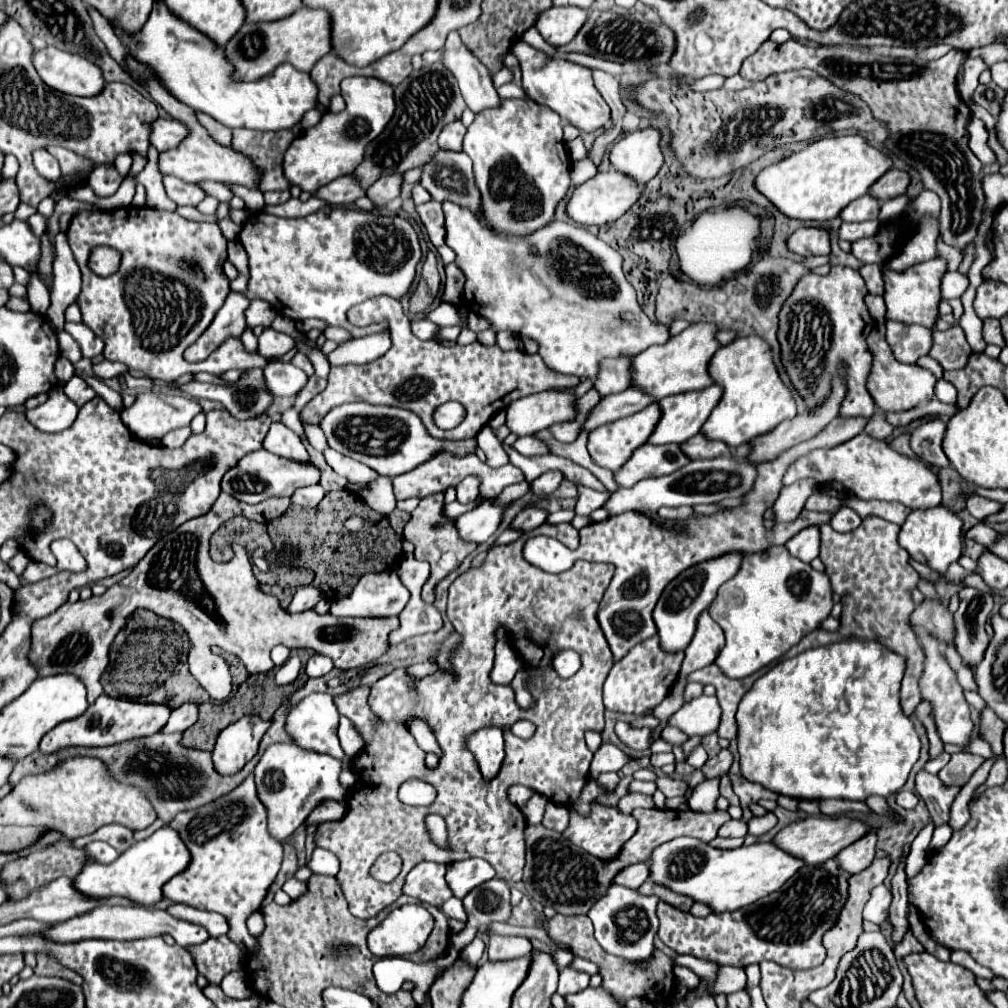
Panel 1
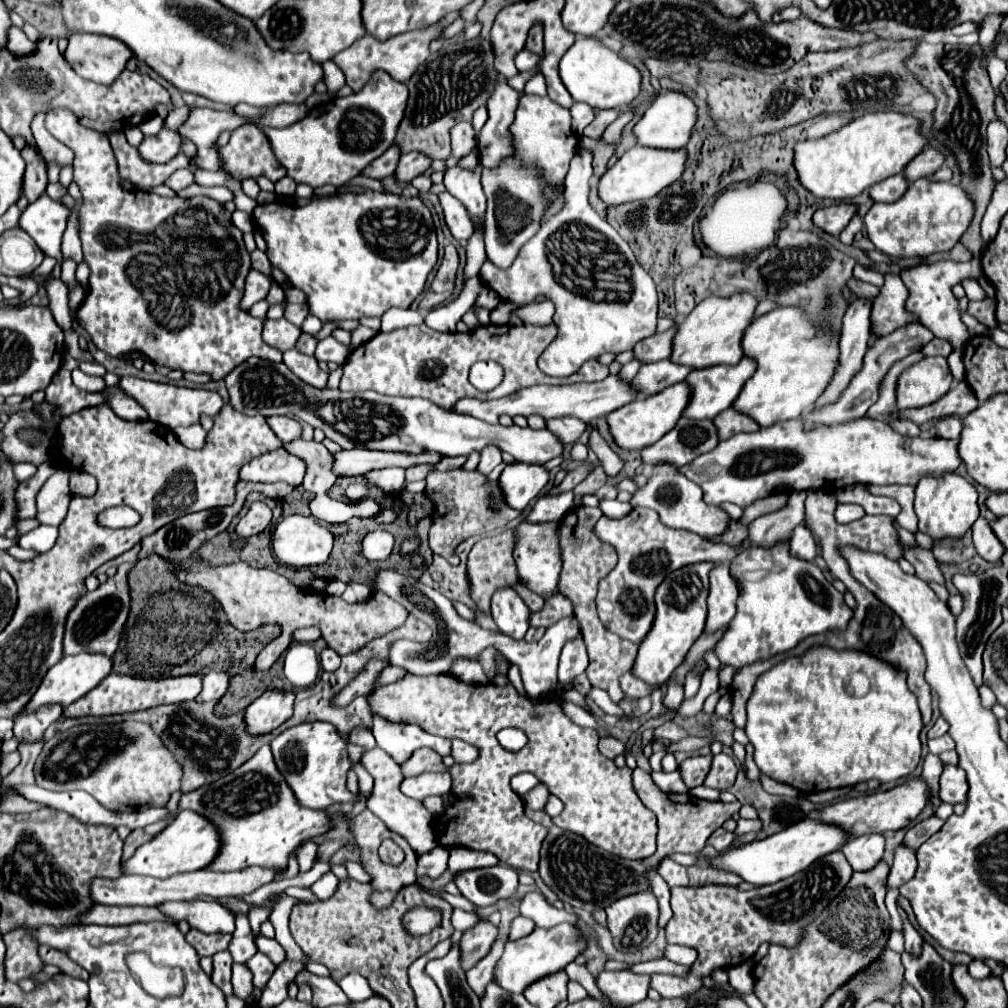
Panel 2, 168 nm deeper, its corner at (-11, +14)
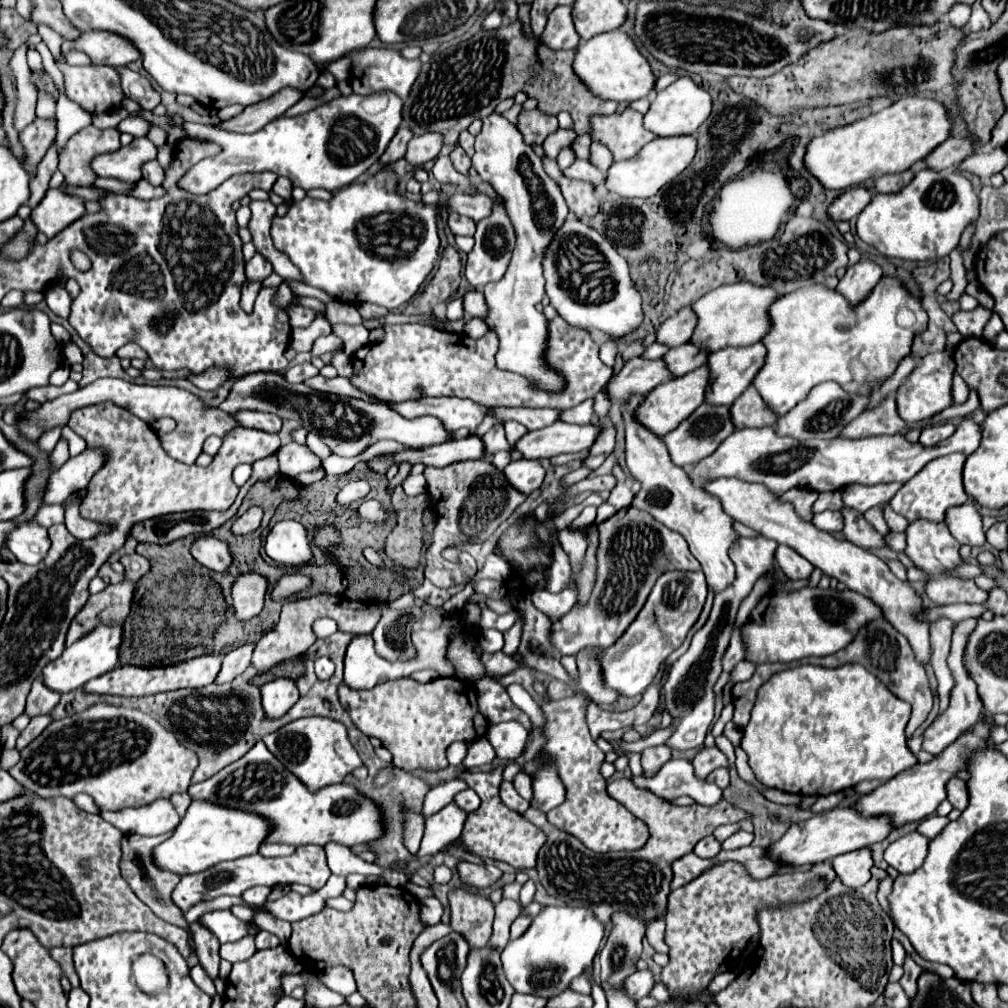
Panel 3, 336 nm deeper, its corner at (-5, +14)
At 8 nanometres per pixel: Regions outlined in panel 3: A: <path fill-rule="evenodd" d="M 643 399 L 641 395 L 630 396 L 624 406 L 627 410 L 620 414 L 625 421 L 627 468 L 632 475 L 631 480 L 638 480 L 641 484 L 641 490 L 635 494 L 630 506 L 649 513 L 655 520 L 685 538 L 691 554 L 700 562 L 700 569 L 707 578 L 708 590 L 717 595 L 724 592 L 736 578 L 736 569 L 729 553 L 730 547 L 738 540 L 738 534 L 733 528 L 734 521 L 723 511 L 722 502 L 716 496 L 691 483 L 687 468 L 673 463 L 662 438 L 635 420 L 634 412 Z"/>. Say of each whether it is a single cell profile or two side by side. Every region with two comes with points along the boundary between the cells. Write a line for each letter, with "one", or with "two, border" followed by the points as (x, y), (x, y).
A: one

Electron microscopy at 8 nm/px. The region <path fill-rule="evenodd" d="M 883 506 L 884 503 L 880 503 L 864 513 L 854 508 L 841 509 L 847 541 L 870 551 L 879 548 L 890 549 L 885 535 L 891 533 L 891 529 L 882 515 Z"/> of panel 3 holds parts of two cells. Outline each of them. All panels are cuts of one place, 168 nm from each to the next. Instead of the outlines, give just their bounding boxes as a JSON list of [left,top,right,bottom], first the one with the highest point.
[[863,503,891,535],[840,507,890,551]]

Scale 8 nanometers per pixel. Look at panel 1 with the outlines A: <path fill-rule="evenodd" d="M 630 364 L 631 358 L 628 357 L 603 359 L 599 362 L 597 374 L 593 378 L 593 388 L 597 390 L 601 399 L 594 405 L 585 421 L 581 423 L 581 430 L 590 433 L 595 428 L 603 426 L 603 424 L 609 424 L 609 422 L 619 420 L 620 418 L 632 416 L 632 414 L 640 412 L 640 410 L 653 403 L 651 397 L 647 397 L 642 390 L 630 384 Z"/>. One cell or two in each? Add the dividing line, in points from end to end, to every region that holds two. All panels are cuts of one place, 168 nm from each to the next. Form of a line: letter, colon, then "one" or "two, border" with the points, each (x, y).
A: two, border (630, 385), (621, 391), (610, 393), (601, 398)

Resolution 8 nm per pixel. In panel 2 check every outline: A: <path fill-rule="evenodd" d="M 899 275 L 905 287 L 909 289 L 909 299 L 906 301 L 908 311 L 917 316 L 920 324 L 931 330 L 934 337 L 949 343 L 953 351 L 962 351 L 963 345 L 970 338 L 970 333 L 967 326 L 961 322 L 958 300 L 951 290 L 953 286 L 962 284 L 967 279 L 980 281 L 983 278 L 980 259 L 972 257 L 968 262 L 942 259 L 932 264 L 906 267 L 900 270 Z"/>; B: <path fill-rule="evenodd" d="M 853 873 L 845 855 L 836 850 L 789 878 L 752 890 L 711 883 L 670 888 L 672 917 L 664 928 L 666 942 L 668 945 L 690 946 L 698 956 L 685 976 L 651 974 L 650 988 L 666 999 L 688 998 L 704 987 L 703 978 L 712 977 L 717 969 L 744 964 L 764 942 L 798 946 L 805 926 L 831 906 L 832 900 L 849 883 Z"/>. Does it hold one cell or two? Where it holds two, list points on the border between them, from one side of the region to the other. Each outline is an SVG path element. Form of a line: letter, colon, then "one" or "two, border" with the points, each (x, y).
A: one
B: one

